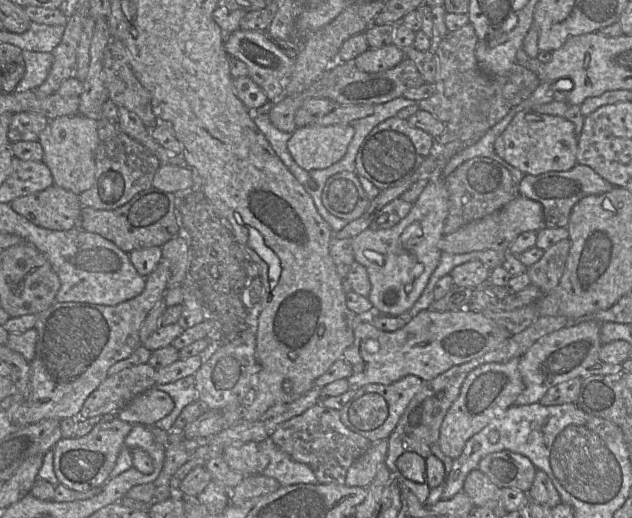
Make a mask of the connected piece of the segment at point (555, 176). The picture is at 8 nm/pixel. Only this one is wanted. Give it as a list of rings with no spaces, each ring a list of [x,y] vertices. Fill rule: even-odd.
[[[576,164],[568,171],[552,171],[541,175],[525,175],[519,182],[519,196],[539,202],[543,207],[546,227],[566,227],[574,205],[589,195],[611,191],[615,186],[586,165]]]

